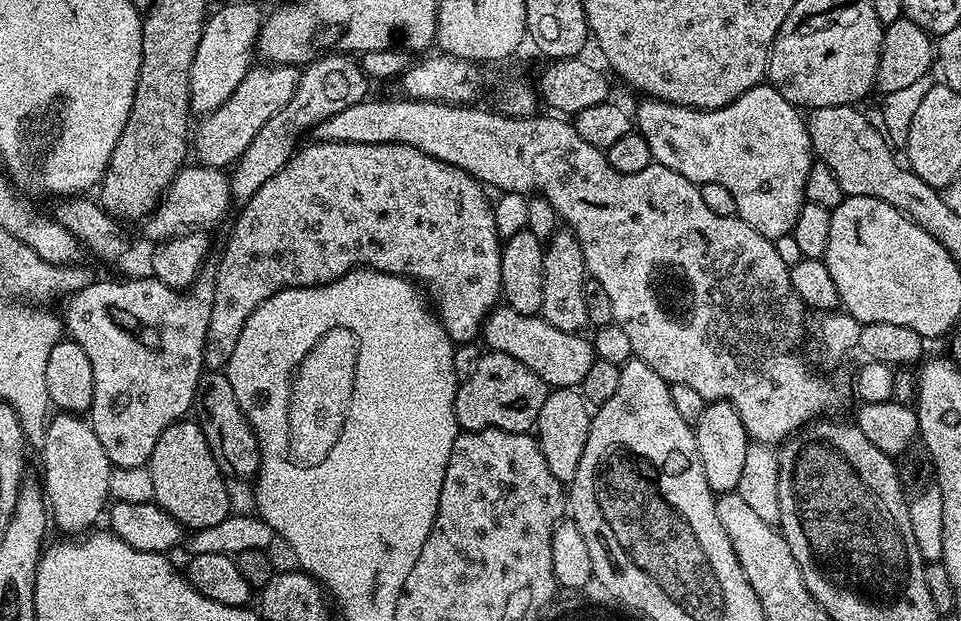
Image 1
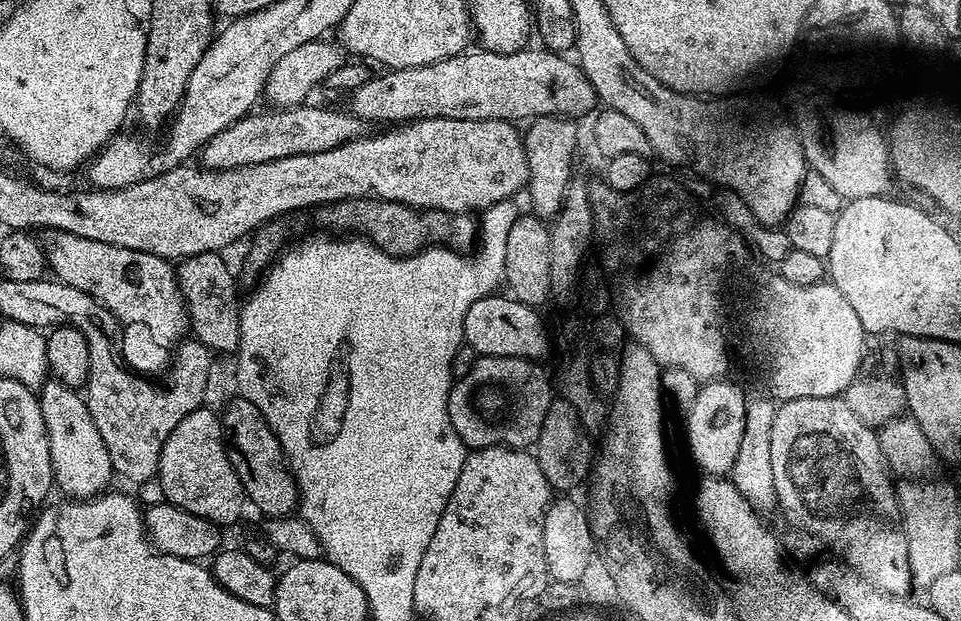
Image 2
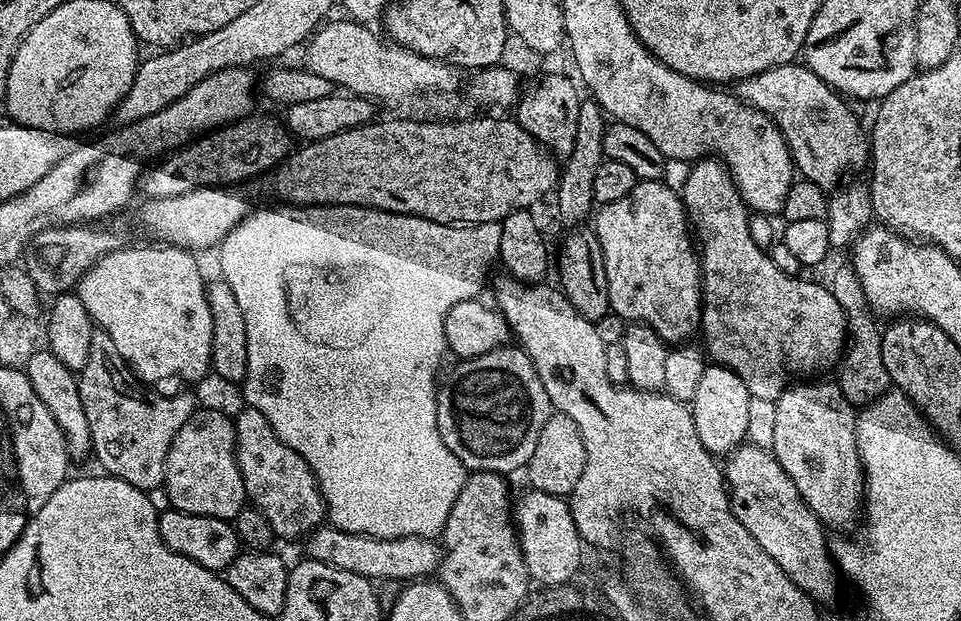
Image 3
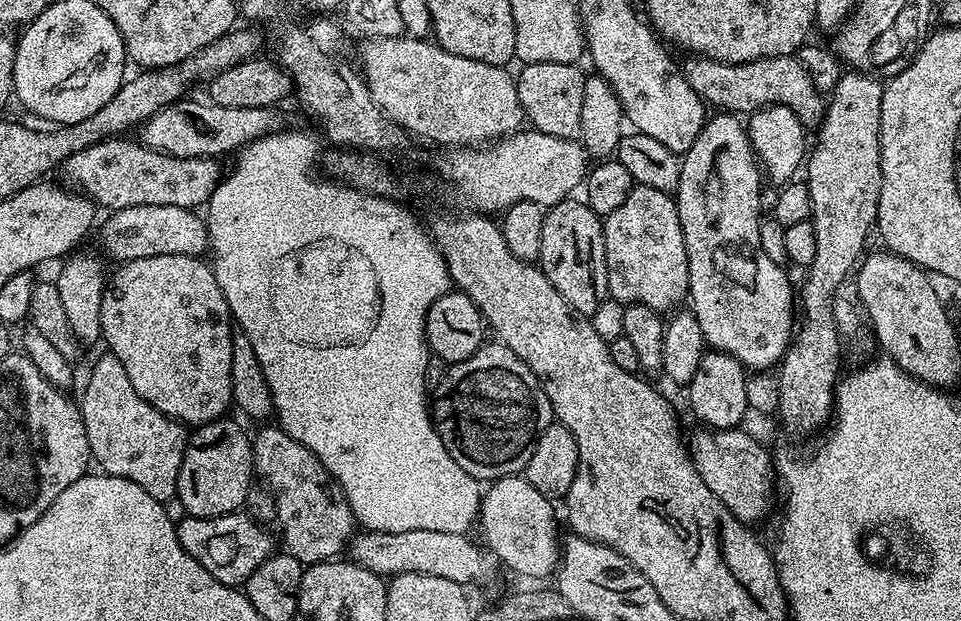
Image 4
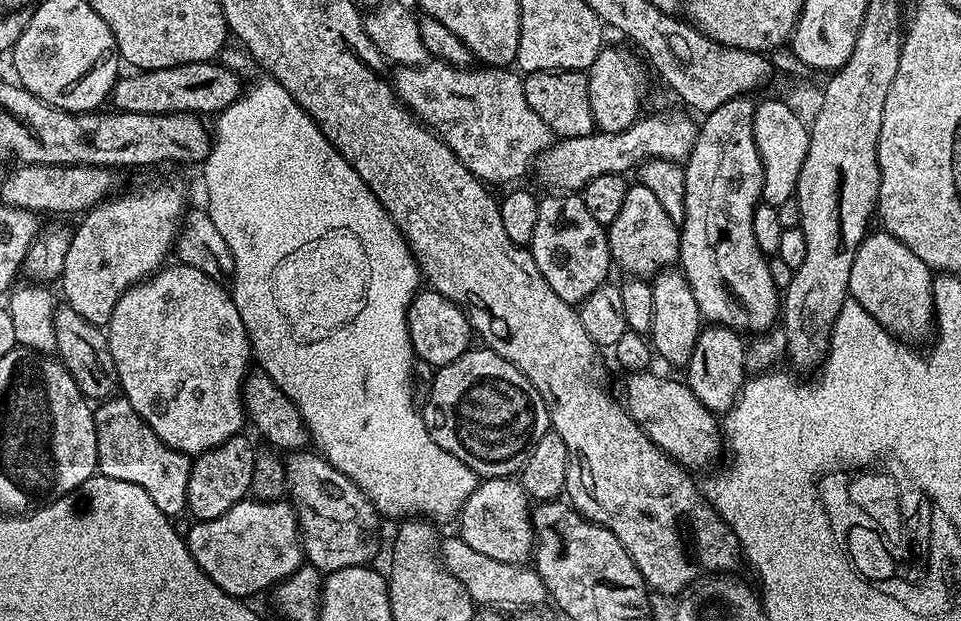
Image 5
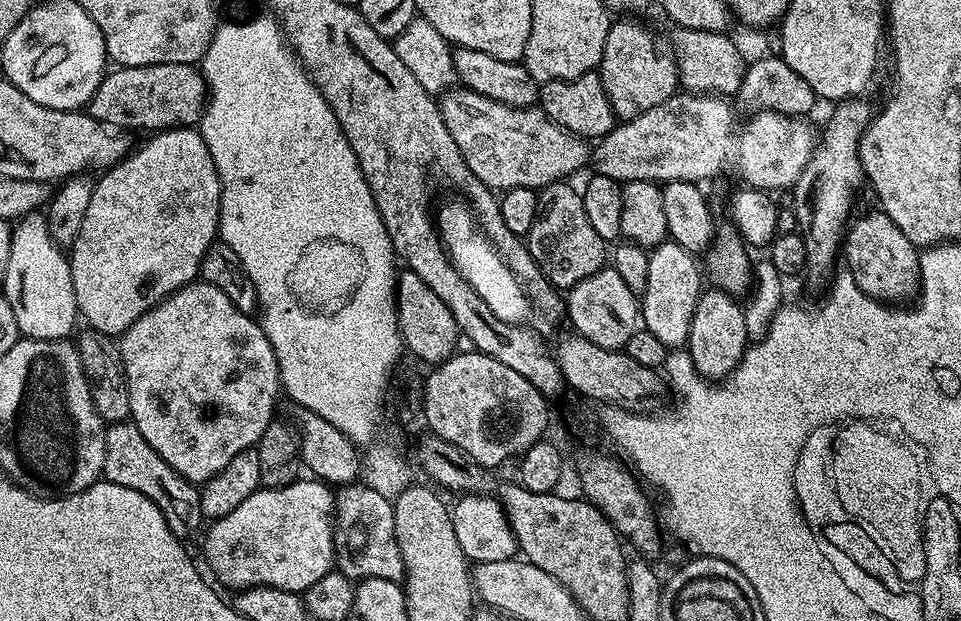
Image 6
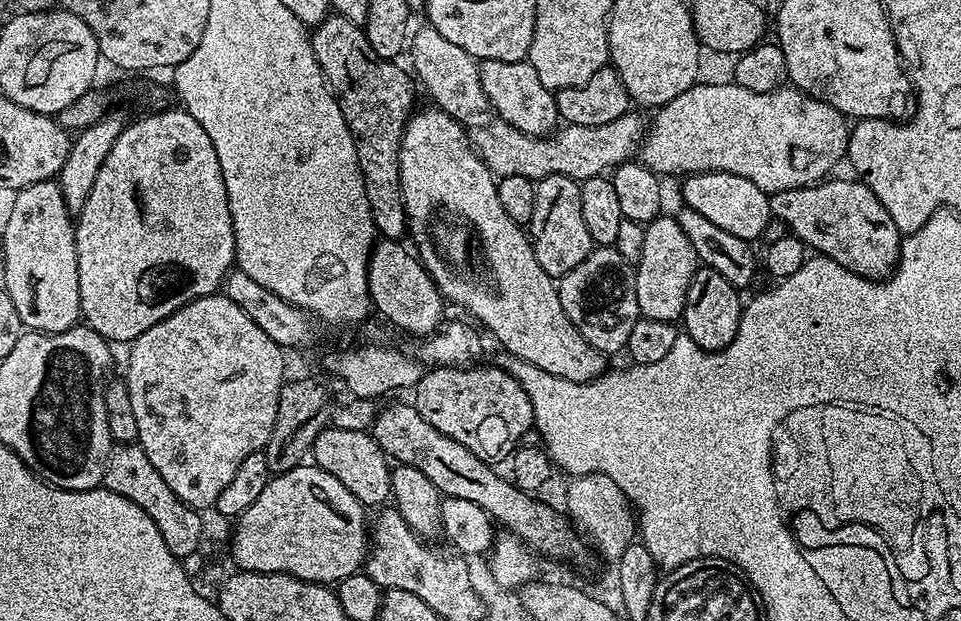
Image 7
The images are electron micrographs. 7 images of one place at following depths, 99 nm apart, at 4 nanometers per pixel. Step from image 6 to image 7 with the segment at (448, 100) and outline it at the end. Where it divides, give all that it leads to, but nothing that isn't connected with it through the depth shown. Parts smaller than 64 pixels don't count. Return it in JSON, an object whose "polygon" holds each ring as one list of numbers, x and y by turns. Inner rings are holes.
{"polygon":[[630,110,622,114,622,118,614,118,614,122,606,122,606,126,570,124,543,138,522,134,522,130,496,118,493,124,484,124,476,133,471,133,470,139,482,162,486,162,488,169,497,178,521,176,535,182,550,174,562,174,583,182,605,175,619,164,633,159,632,151,641,147,646,131,646,120,639,114,639,111]]}

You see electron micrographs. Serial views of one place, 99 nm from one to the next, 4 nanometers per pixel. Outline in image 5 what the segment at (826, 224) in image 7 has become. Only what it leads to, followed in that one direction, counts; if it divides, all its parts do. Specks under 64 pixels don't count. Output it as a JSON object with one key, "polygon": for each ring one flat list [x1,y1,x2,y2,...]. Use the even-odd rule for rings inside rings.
{"polygon":[[872,230,864,237,862,246,858,246,858,254,854,254,854,266,850,266,848,295,858,302,858,306,862,306,862,310,866,310,866,314,873,316,896,339,905,342,920,342,916,340,924,339,927,341,934,332,933,279,933,269,928,268,926,262,922,262,922,258,918,258,918,254,910,250,910,246,898,242,898,238,894,238,886,231]]}

